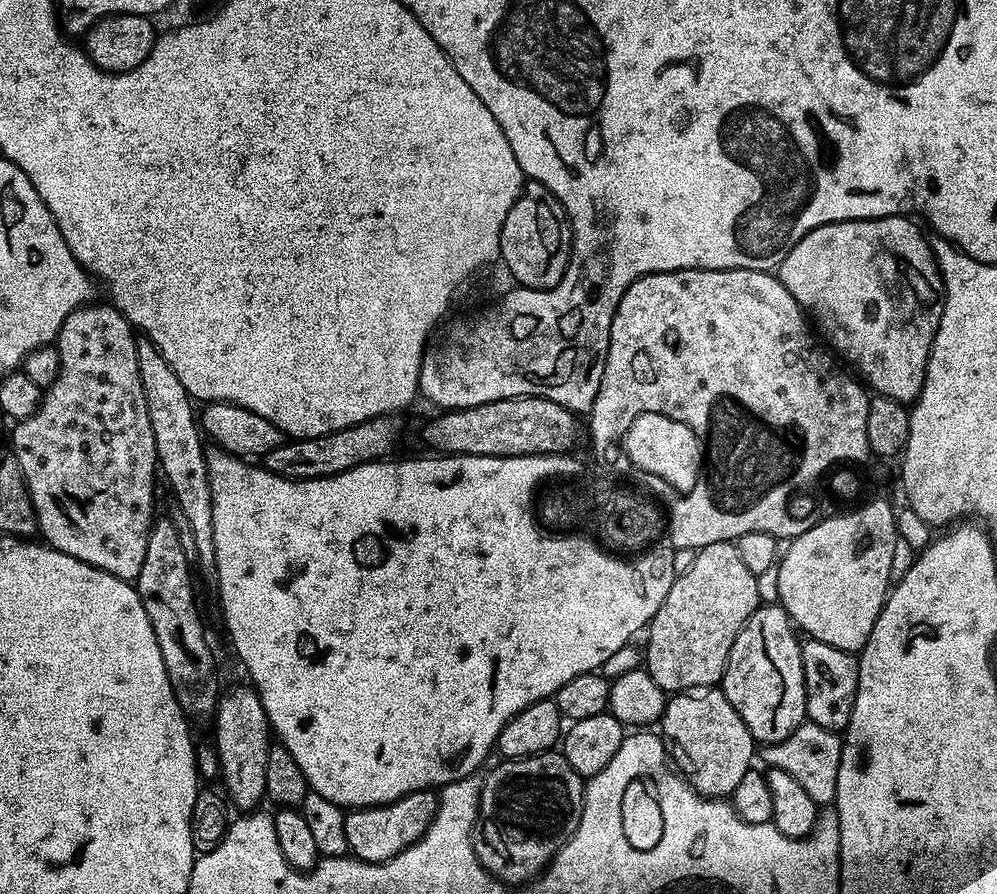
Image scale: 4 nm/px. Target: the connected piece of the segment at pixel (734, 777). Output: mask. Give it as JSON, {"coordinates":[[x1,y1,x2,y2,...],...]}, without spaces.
{"coordinates":[[712,694,671,695,658,726,667,755,690,787,701,796,728,798,742,774,753,767,756,741,728,698,708,695]]}

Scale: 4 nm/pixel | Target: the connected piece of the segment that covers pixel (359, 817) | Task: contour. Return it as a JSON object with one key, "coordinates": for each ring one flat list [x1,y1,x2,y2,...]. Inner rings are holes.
{"coordinates":[[433,789,414,791,394,803,349,811,344,817,344,832,349,853,367,864,383,864,424,836,435,820,437,793]]}

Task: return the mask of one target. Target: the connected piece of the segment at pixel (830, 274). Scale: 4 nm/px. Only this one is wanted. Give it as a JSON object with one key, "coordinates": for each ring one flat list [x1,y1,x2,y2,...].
{"coordinates":[[901,214,877,220,839,220,823,224,807,232,790,254,782,258,778,269,782,286,794,294,794,302,800,304,814,324,816,319,815,327,818,332,820,327,819,335,832,343,831,351,837,357,845,356,860,371,859,379,877,397,896,400,905,406,920,396,930,346,944,309,944,283,932,257,930,240,920,233,915,222]]}

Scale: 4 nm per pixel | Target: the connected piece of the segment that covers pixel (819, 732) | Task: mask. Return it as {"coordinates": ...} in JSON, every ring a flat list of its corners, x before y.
{"coordinates":[[808,720,784,741,765,745,761,749,760,758,763,758,768,768,784,770,786,774,797,779,802,790,805,790,818,806,828,806,836,798,842,744,843,739,839,733,828,731]]}

